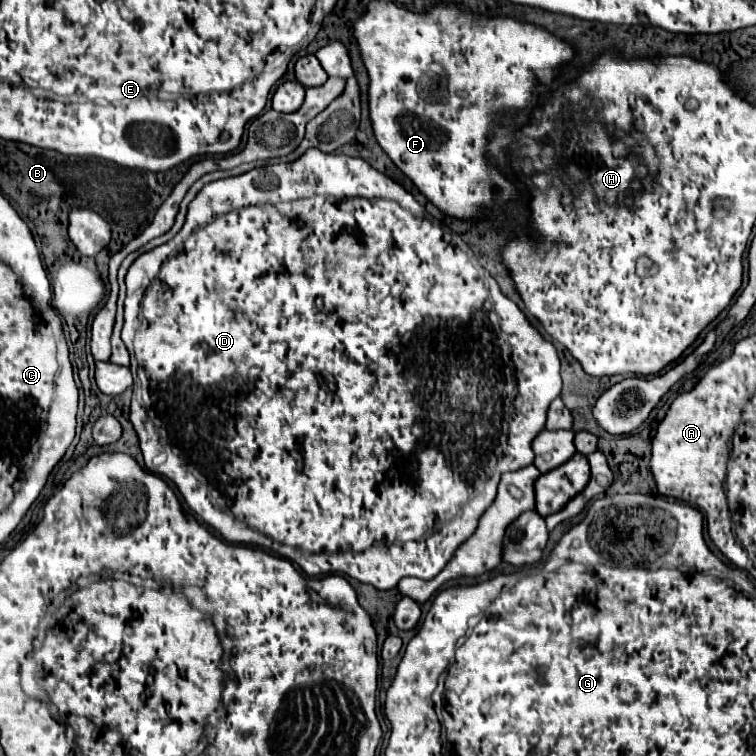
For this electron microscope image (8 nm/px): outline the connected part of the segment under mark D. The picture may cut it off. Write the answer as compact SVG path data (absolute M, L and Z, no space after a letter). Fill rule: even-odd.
M309 149L293 163L275 163L275 165L255 167L255 169L251 169L243 175L219 179L219 181L213 181L213 183L205 185L197 193L197 197L191 201L189 211L187 211L187 221L183 225L183 229L169 243L139 255L133 261L133 265L129 267L125 283L127 283L125 317L139 319L139 307L141 307L141 323L137 327L137 335L135 335L133 343L135 343L135 357L139 361L139 365L145 369L145 375L147 375L147 379L143 381L143 407L147 411L137 411L137 407L133 407L133 415L129 415L129 419L133 423L133 429L137 431L139 447L141 447L141 453L145 457L145 467L151 469L151 473L163 475L169 481L173 481L175 487L179 489L179 493L183 495L185 503L189 505L189 509L193 513L197 513L215 531L219 531L229 543L233 543L233 545L255 545L255 547L269 549L269 551L277 553L279 557L285 557L291 563L299 565L301 571L309 577L343 573L343 575L349 575L349 577L353 577L361 583L369 583L379 591L387 591L387 589L397 587L397 583L403 577L433 579L435 575L439 575L443 571L443 567L451 561L457 547L475 533L481 513L485 513L485 509L495 499L499 477L507 471L517 471L517 469L523 469L523 467L533 463L531 441L537 437L537 433L543 431L547 407L555 397L559 397L559 391L561 391L557 349L553 347L553 343L545 341L543 335L537 333L537 329L527 321L523 311L511 299L507 299L501 293L497 281L477 263L475 253L461 239L461 235L457 235L447 225L443 225L439 219L429 215L427 209L423 205L419 205L415 201L415 197L411 193L407 193L399 183L395 183L391 177L379 173L377 169L373 169L369 163L365 163L359 157L329 155L329 153L323 153L323 151L317 151L317 149ZM159 271L165 271L165 279L155 279ZM181 387L189 387L189 391L185 391L185 395L189 395L189 399L181 399ZM161 449L167 453L165 463L155 461L155 457L161 455Z

